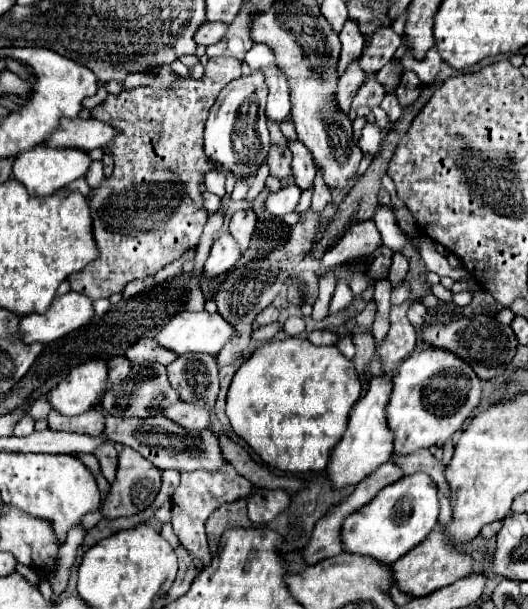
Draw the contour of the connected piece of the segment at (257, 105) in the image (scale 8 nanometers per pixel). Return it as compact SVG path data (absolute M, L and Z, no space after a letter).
M249 73L231 81L217 97L217 103L209 111L209 119L205 123L205 155L215 165L219 173L231 173L237 181L251 177L257 173L261 163L267 159L271 139L267 131L265 117L265 101L267 101L267 85L263 75Z

